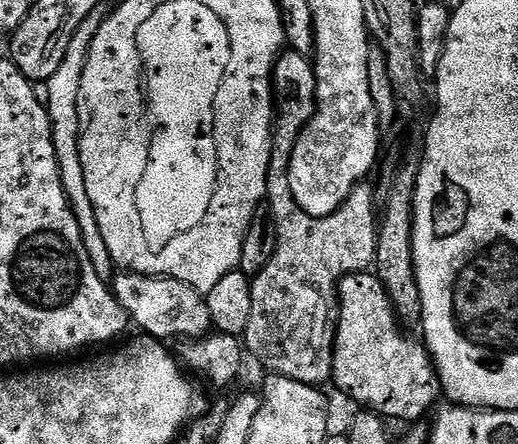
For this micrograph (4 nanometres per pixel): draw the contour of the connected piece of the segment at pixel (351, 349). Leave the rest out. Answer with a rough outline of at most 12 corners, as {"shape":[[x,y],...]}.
{"shape":[[374,272],[339,281],[333,385],[392,422],[441,401]]}

